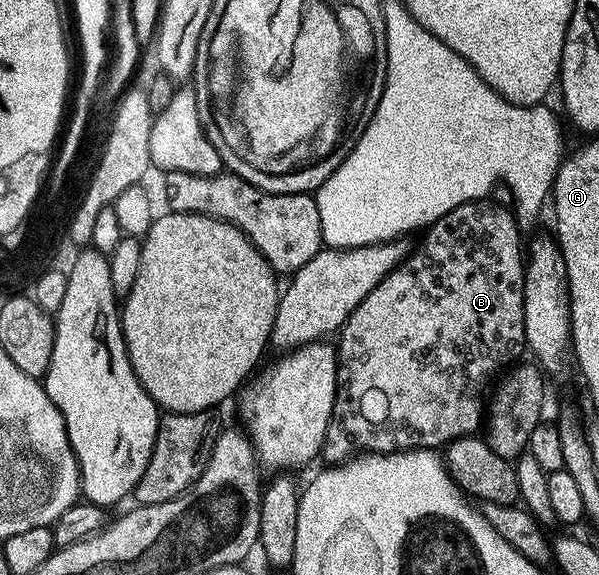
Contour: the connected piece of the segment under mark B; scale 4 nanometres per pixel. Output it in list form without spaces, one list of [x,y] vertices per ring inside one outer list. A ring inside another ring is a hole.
[[[482,199],[480,201],[468,201],[459,207],[455,207],[451,211],[447,211],[447,215],[443,215],[424,230],[423,236],[425,236],[425,238],[422,239],[421,246],[417,249],[417,254],[415,254],[414,257],[413,254],[406,256],[405,260],[398,265],[397,269],[388,273],[383,279],[383,283],[379,283],[379,287],[375,287],[375,291],[371,291],[371,295],[367,295],[367,299],[363,299],[363,303],[359,303],[359,307],[355,307],[355,311],[345,320],[345,324],[341,326],[339,336],[336,338],[338,341],[335,341],[337,351],[337,398],[333,404],[333,414],[327,427],[325,446],[321,448],[320,452],[322,458],[326,457],[326,459],[329,460],[326,462],[328,462],[330,466],[342,464],[358,455],[364,455],[366,453],[405,453],[409,449],[436,450],[438,447],[447,446],[449,442],[457,440],[460,437],[476,434],[478,432],[477,428],[479,428],[479,430],[482,428],[483,422],[487,417],[487,398],[490,396],[495,382],[521,357],[519,356],[520,353],[522,352],[524,354],[527,349],[525,343],[525,320],[523,319],[523,287],[525,286],[525,262],[527,257],[523,252],[523,241],[521,245],[521,229],[517,226],[518,218],[515,216],[514,210],[512,208],[509,209],[504,209],[503,206],[496,205],[493,199]]]

